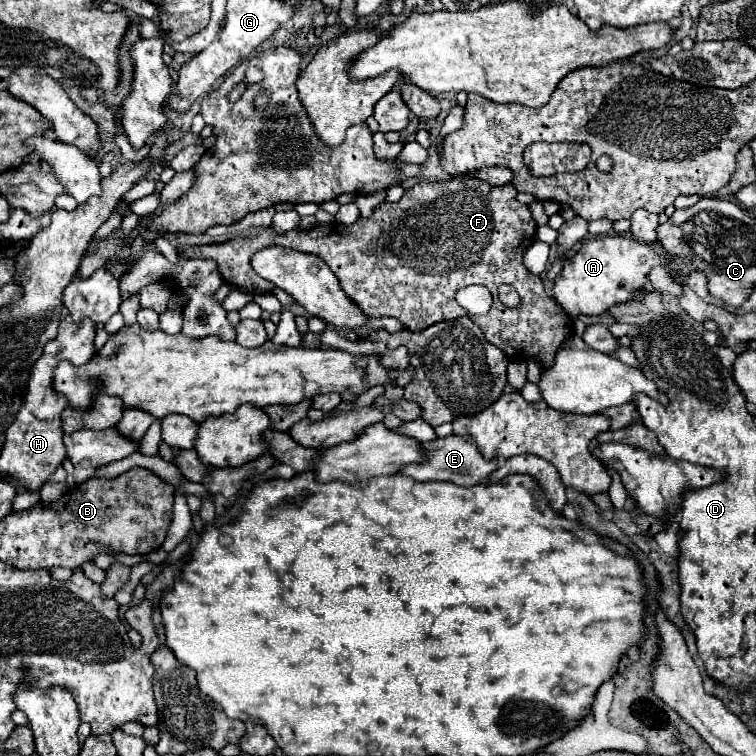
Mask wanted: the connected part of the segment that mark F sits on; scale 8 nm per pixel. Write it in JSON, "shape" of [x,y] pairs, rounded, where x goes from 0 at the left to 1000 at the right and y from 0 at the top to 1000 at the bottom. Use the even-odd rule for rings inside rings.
{"shape":[[[608,231],[595,239],[558,239],[537,250],[534,261],[526,269],[505,269],[495,276],[492,287],[474,287],[471,295],[455,298],[447,292],[415,298],[413,303],[386,303],[378,308],[365,308],[360,300],[347,303],[339,311],[310,313],[296,321],[265,324],[265,327],[235,327],[235,337],[243,343],[280,343],[288,351],[288,358],[296,374],[310,377],[323,388],[347,390],[360,388],[365,380],[339,364],[333,356],[333,337],[347,327],[376,324],[402,335],[418,335],[431,351],[442,358],[450,372],[450,380],[458,390],[487,417],[487,419],[524,419],[542,438],[558,438],[579,425],[593,425],[614,417],[614,409],[603,401],[601,390],[614,377],[635,374],[646,380],[653,393],[651,409],[643,417],[630,417],[627,427],[638,435],[640,446],[667,464],[675,478],[709,478],[717,488],[730,485],[733,472],[743,454],[757,443],[757,422],[749,411],[741,409],[720,385],[720,374],[714,364],[706,364],[690,348],[690,335],[709,319],[709,292],[704,290],[704,279],[698,271],[683,266],[683,247],[677,242],[669,245],[648,245],[630,231]],[[664,374],[677,377],[688,390],[685,406],[669,406],[659,396],[659,380]]]}

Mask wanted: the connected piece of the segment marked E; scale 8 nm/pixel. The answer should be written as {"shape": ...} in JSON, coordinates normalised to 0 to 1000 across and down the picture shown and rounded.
{"shape":[[[593,575],[585,581],[574,581],[569,586],[561,586],[561,597],[563,597],[566,612],[540,615],[529,626],[537,626],[553,636],[595,636],[601,642],[624,644],[624,642],[640,639],[640,634],[646,634],[646,628],[659,618],[659,607],[643,610],[632,597],[630,583],[619,575]]]}

